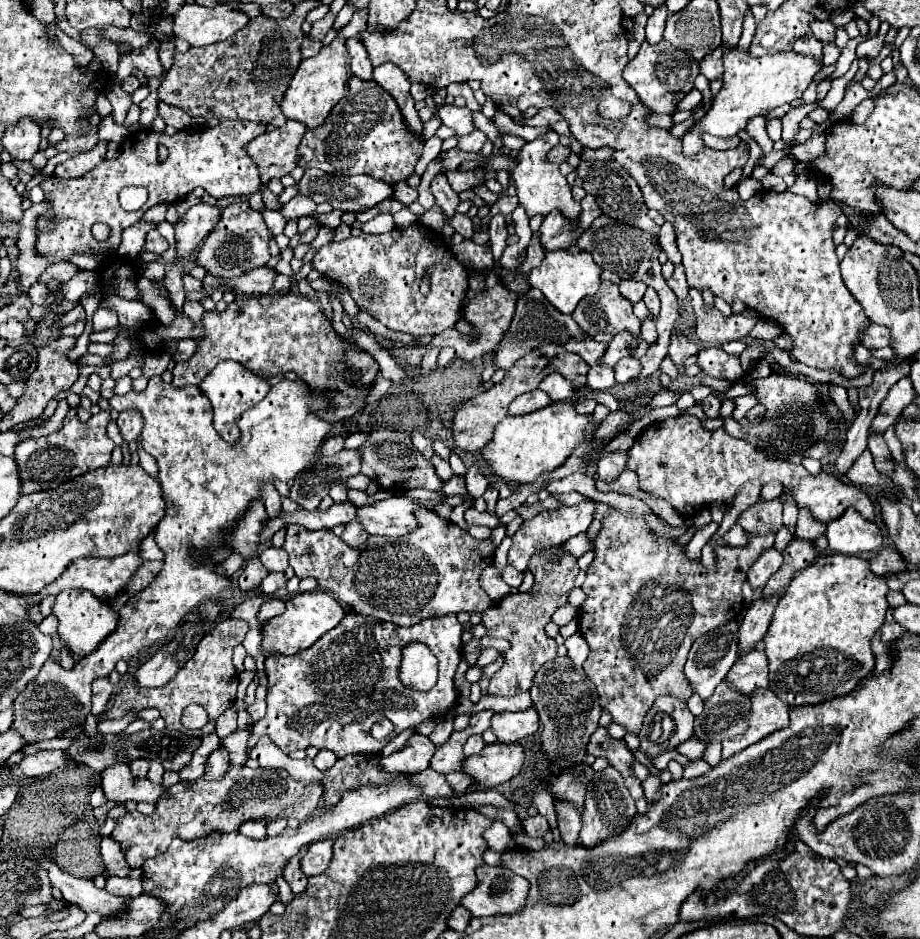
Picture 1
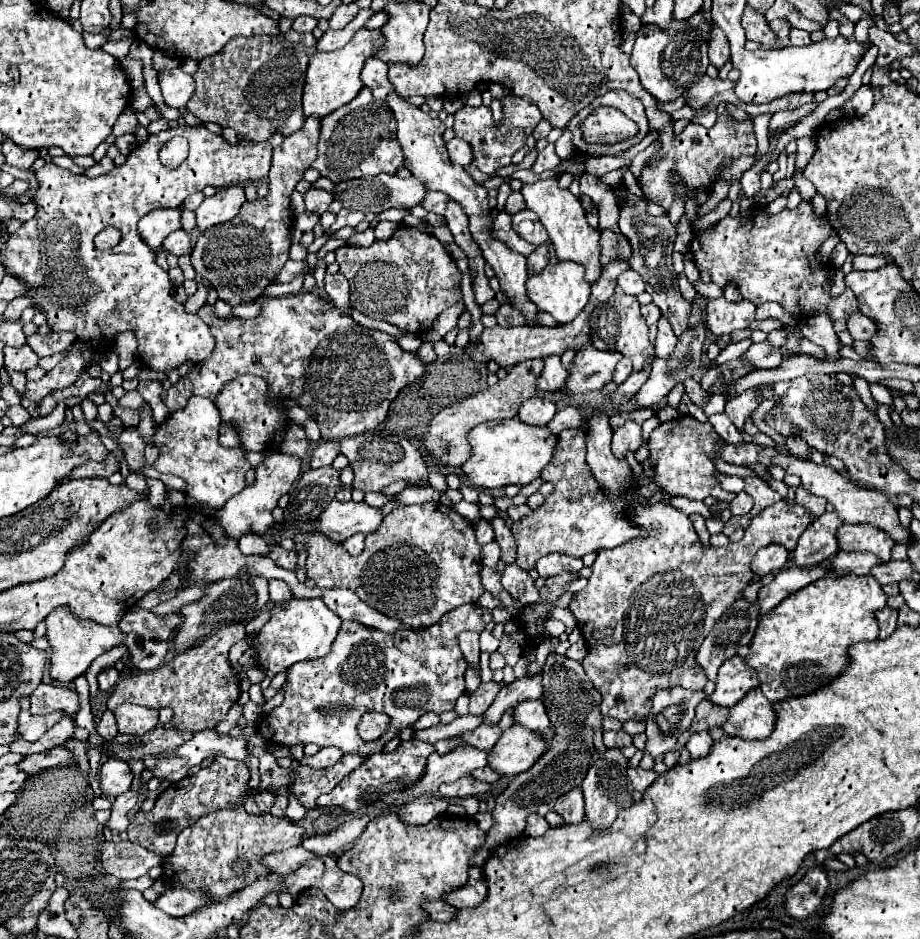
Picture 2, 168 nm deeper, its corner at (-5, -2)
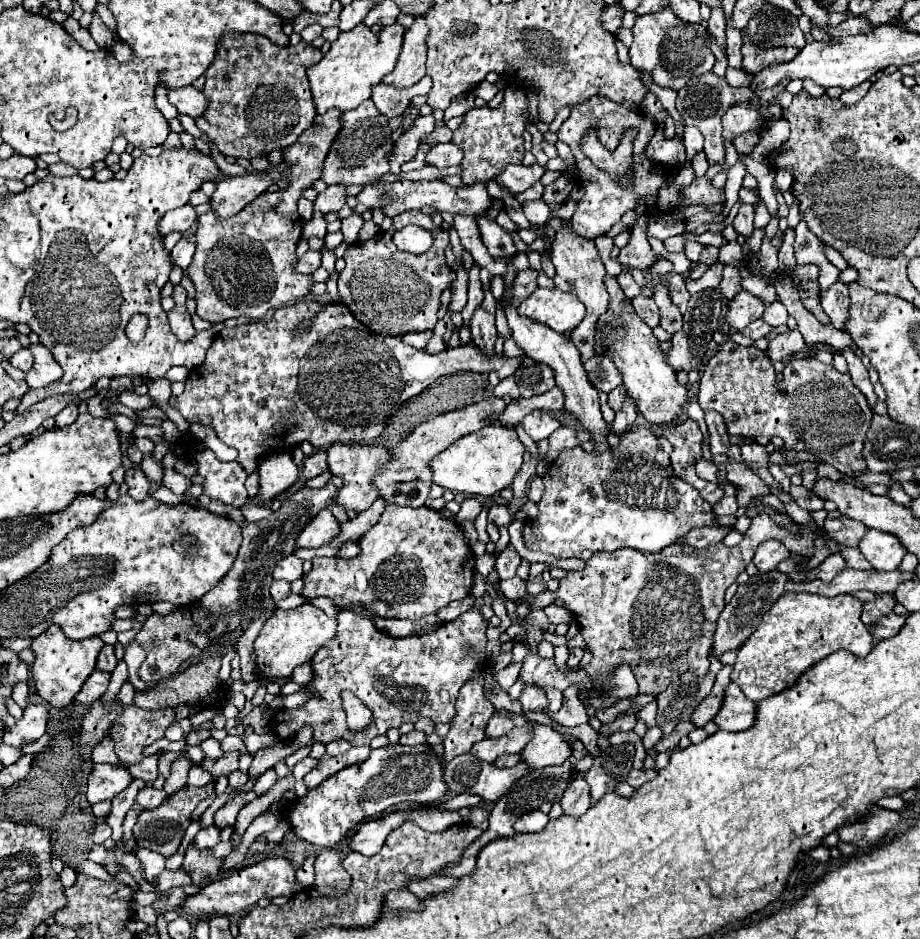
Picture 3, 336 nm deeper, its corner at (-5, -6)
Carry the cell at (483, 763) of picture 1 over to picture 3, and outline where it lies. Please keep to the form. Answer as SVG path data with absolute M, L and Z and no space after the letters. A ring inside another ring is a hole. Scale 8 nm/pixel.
M535 724L533 740L523 748L521 762L531 770L539 770L551 764L563 764L571 756L571 744L553 728Z

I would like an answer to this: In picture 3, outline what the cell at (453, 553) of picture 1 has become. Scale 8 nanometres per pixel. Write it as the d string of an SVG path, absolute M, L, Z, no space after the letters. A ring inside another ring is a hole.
M389 504L381 520L361 538L361 552L353 560L313 558L313 568L303 576L303 596L325 596L339 608L361 600L383 618L419 620L437 614L453 600L469 596L475 574L475 556L461 526L441 518L433 508L403 508Z

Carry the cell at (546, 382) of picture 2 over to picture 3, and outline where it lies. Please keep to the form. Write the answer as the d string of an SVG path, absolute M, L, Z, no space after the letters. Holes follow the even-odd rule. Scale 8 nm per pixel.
M525 358L515 372L515 382L523 398L539 396L555 386L555 372L541 362Z

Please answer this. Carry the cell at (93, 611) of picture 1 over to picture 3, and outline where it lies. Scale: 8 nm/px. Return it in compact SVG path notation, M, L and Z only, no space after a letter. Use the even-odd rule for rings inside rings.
M55 626L47 628L47 632L39 634L31 644L31 650L37 656L31 670L33 670L33 680L35 680L35 688L37 688L39 696L43 700L47 700L49 704L53 704L55 708L69 706L73 702L75 694L81 690L83 682L95 670L95 660L99 656L99 648L103 648L103 640L99 636L91 636L87 640L67 640L67 636L63 636L63 630L55 628Z

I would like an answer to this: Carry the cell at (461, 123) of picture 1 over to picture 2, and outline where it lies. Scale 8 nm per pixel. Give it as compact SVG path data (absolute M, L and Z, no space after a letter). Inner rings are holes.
M512 94L506 96L502 100L503 118L499 120L499 124L495 124L493 114L487 106L463 106L459 112L455 112L455 134L463 140L467 140L471 144L473 150L473 164L485 172L485 174L493 174L499 168L511 164L511 156L525 146L527 136L533 132L533 128L539 124L541 120L541 112L539 108L529 100L529 98L517 98Z

